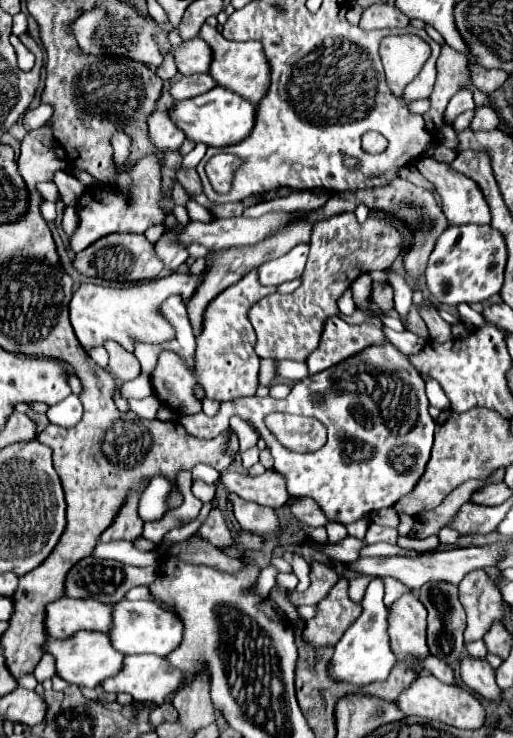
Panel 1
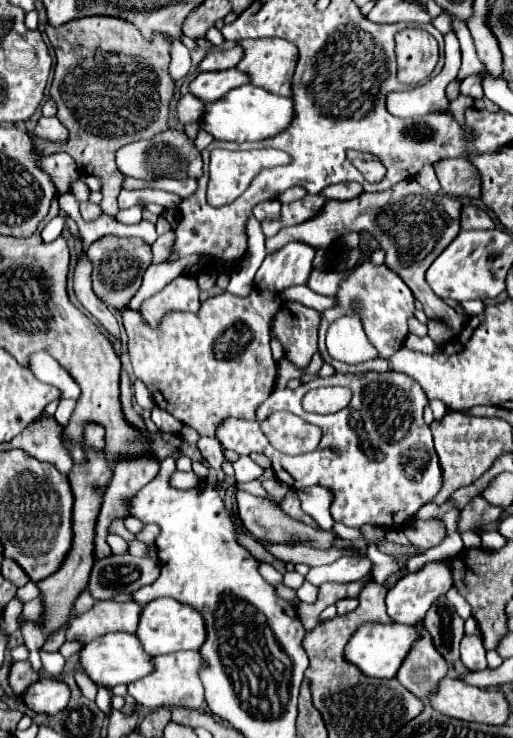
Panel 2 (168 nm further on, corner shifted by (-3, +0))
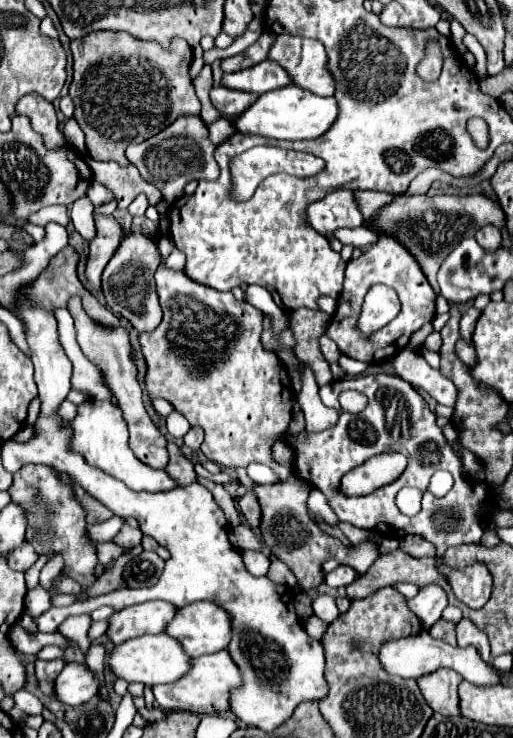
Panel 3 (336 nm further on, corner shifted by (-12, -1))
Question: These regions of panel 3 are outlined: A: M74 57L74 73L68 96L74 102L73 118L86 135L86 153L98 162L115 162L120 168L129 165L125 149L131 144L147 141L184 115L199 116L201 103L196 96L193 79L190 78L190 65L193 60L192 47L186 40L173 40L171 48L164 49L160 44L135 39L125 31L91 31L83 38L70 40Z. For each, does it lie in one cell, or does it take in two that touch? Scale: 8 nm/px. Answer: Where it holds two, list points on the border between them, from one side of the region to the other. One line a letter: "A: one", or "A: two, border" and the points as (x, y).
A: one

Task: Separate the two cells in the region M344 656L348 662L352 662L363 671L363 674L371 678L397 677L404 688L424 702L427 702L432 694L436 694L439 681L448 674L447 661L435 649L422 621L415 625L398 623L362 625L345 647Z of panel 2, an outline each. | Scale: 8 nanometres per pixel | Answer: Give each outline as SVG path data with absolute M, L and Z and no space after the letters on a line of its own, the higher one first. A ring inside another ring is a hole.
M422 621L414 626L422 637L405 657L396 677L404 688L421 701L427 702L432 694L436 694L439 681L446 678L448 665L445 658L435 649L430 634L424 630Z
M378 623L362 625L348 642L344 650L345 659L352 662L363 674L371 678L391 679L403 665L414 644L422 635L414 625L398 623Z

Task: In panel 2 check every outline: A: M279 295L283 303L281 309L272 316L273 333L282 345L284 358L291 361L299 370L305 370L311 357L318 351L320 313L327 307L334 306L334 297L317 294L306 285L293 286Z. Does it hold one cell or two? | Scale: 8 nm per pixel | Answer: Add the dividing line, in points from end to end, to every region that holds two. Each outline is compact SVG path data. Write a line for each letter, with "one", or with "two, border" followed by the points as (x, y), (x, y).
A: two, border (283, 302), (285, 300), (298, 301), (320, 312)

